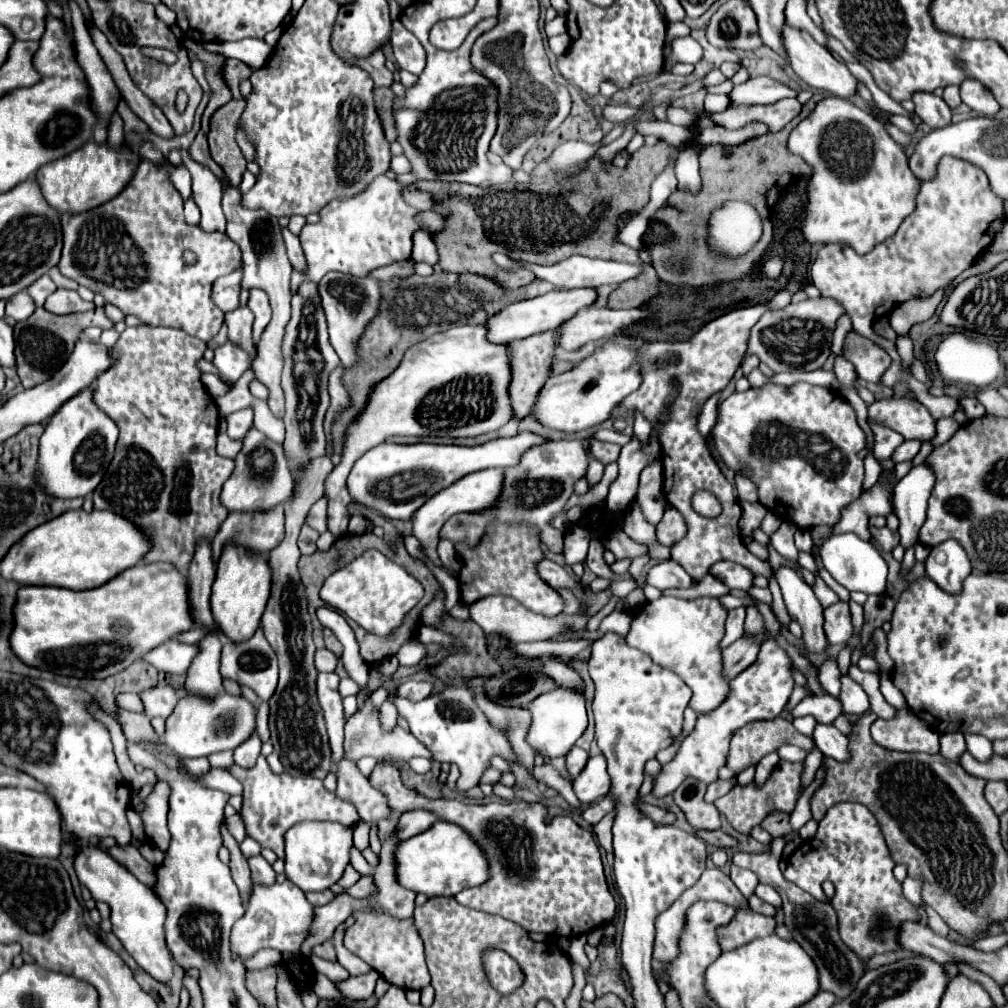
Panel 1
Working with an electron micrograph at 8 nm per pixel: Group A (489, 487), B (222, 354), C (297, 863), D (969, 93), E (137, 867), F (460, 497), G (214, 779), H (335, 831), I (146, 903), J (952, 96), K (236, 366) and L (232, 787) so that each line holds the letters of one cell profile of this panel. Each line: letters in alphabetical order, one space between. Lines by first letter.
A F
B K
C H
D
E
G L
I
J

